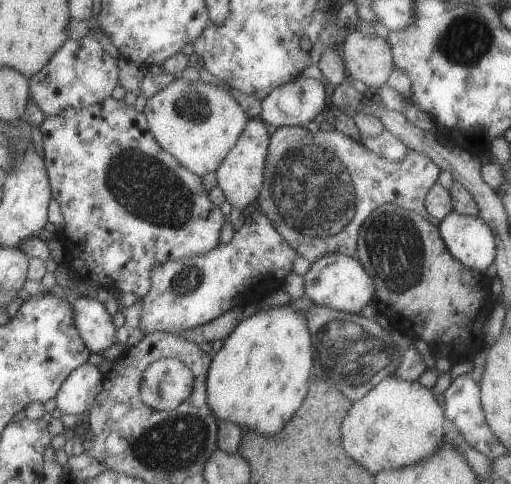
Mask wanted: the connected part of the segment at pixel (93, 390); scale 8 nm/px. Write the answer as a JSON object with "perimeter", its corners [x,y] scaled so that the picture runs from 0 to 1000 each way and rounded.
{"perimeter":[[[172,748],[143,764],[110,816],[112,843],[123,855],[155,857],[176,847],[200,808],[205,775]]]}

